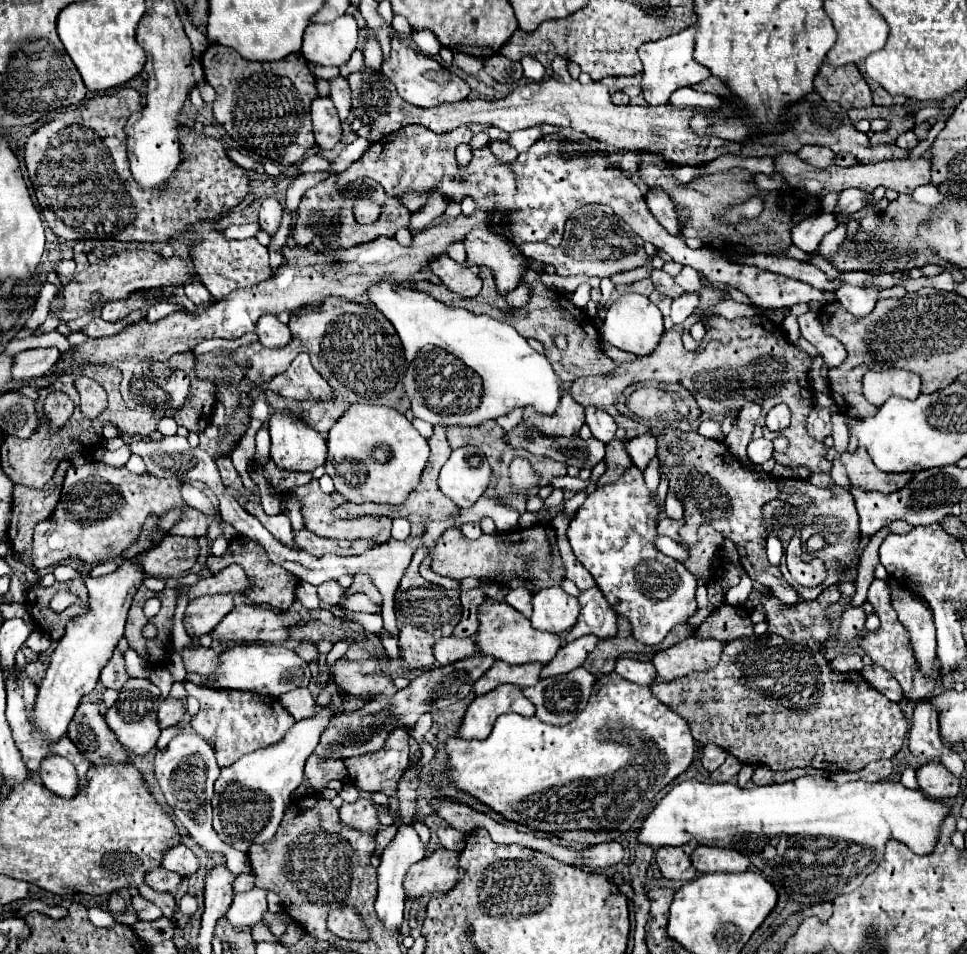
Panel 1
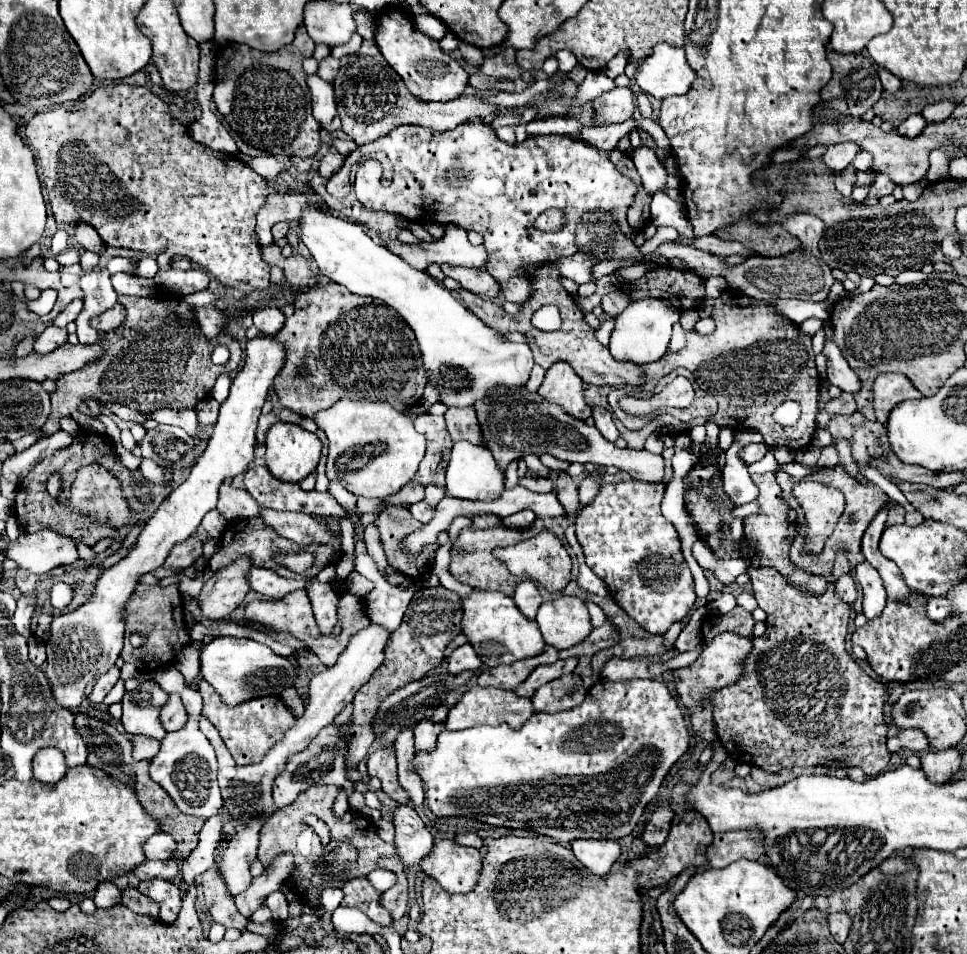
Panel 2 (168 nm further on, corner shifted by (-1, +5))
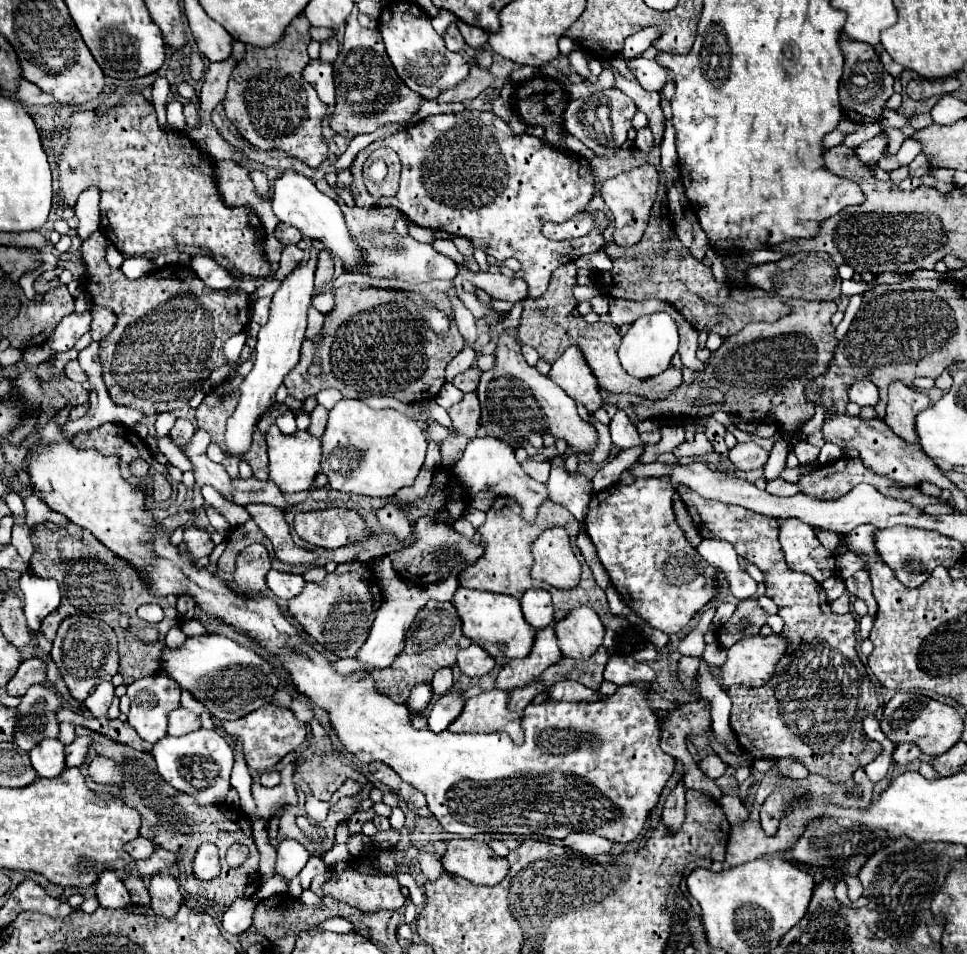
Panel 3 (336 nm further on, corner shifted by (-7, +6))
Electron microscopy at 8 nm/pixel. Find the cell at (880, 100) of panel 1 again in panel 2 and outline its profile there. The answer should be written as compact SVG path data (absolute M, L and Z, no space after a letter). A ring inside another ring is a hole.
M879 70L879 78L881 78L881 84L883 84L883 90L887 94L895 94L899 88L901 88L901 80L897 76L893 76L891 72L887 70Z

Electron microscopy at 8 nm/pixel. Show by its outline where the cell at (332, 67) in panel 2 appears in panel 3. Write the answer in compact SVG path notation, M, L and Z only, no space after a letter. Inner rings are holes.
M329 37L325 41L321 41L321 61L325 63L333 63L339 55L339 45L337 45L337 39L335 37Z

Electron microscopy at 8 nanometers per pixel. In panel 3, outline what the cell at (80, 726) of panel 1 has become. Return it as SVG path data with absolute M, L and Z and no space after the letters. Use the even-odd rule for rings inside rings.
M83 731L81 735L89 735L93 739L89 745L89 753L85 757L87 763L81 765L81 771L87 775L87 765L97 755L113 759L123 769L125 787L117 789L115 793L119 793L121 799L125 799L123 801L125 805L131 805L133 809L139 811L139 815L141 815L139 835L153 841L155 845L175 853L177 867L179 867L179 883L187 893L199 895L203 899L209 899L209 901L229 907L237 897L253 895L257 891L257 887L259 887L259 851L253 841L249 815L245 815L241 809L237 811L231 805L205 805L205 807L201 807L201 805L197 805L197 801L193 801L193 797L189 797L185 793L177 793L177 789L165 785L165 781L161 781L161 777L157 777L157 769L153 765L151 753L141 753L141 751L135 751L127 745L109 741L107 737L103 737L99 733ZM203 843L215 843L223 855L223 859L225 859L227 849L233 843L247 845L251 855L241 869L227 869L225 867L227 873L223 873L223 875L229 877L227 881L199 881L193 873L193 857Z

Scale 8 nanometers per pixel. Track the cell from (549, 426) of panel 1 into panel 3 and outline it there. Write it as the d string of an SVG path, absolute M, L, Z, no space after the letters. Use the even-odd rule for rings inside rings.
M575 345L569 347L551 367L549 377L577 403L583 403L589 413L597 411L603 405L603 395L599 391L597 379L589 365L585 365L585 357L581 349Z

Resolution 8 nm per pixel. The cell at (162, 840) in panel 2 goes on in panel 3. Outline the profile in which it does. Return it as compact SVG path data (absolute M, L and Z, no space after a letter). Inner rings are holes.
M135 837L133 841L129 841L127 845L125 845L125 851L131 855L131 859L145 859L145 857L149 857L151 853L153 853L153 849L155 849L155 845L151 843L151 841L147 841L145 837Z

